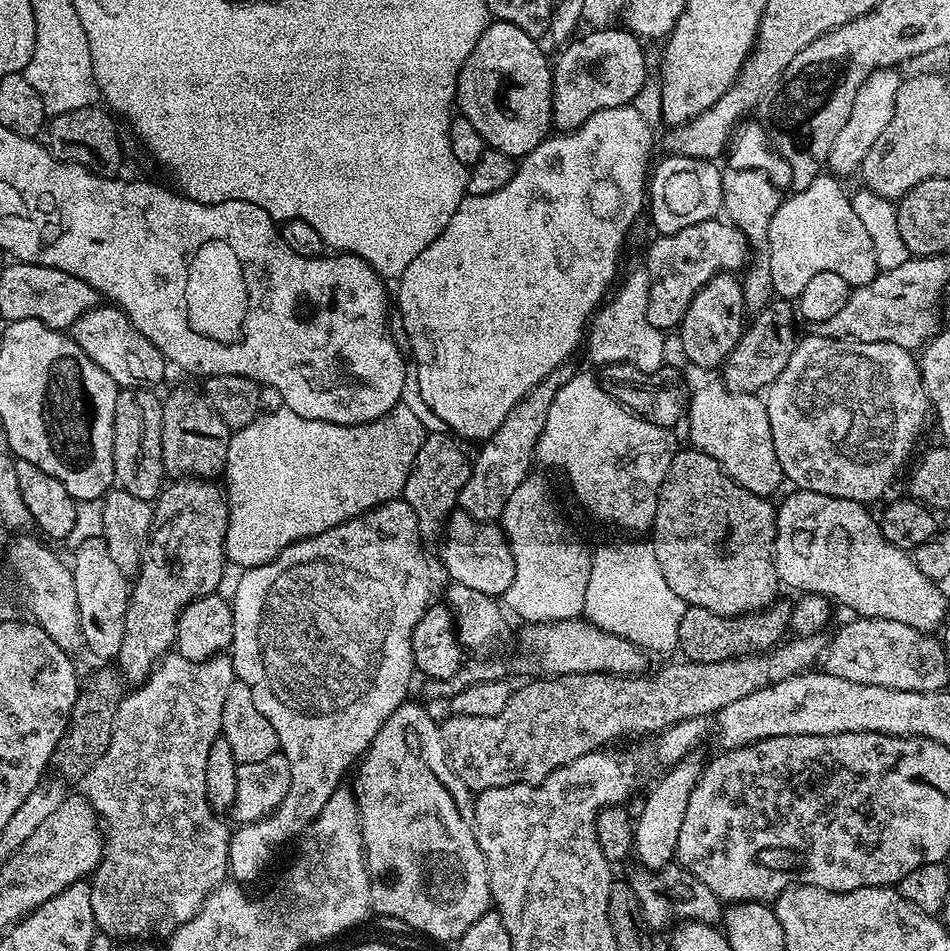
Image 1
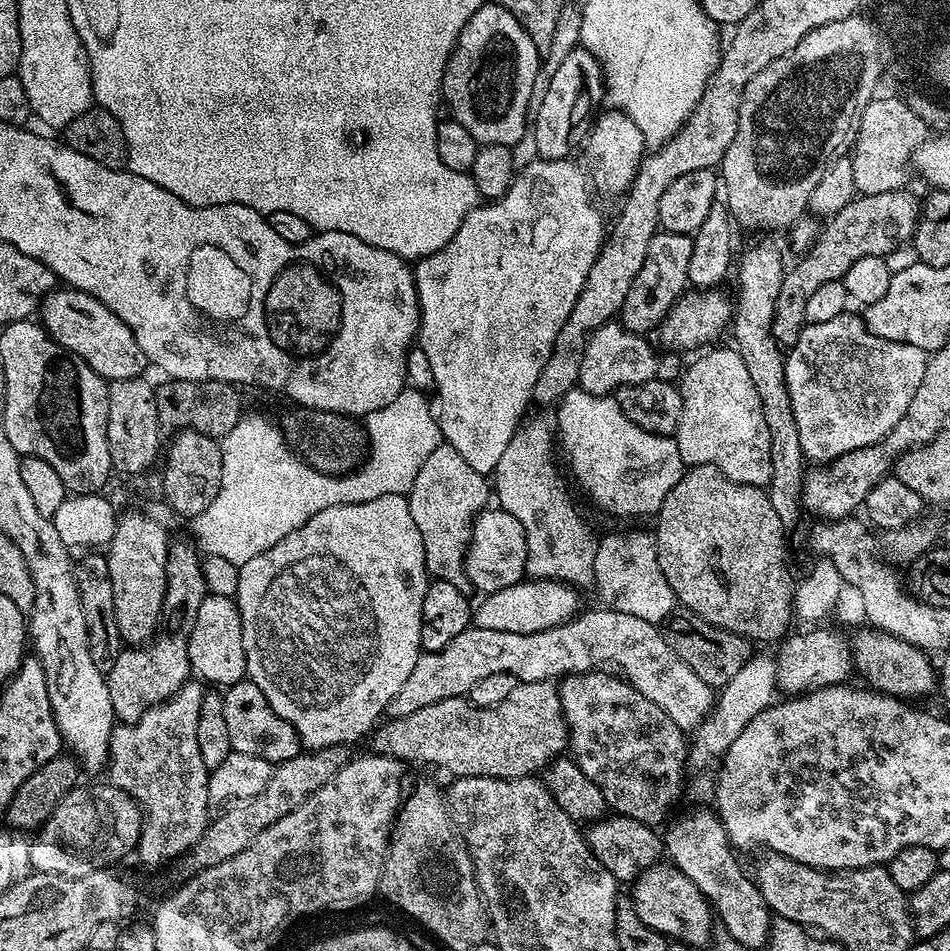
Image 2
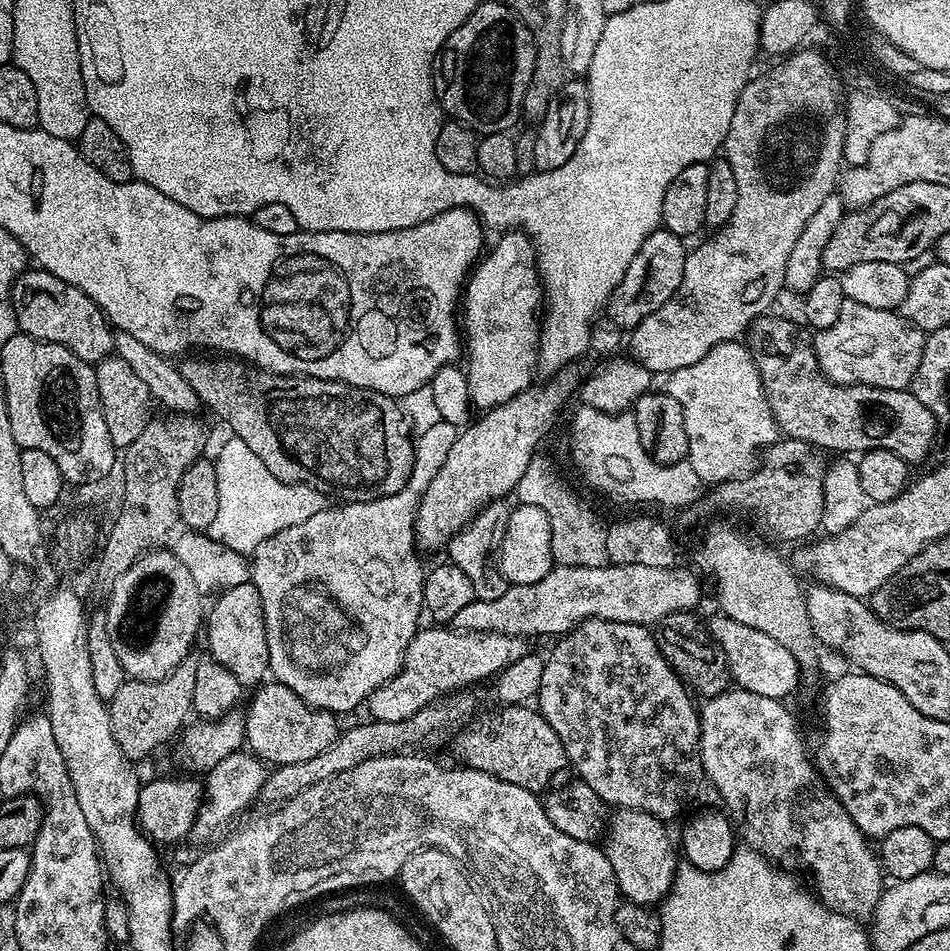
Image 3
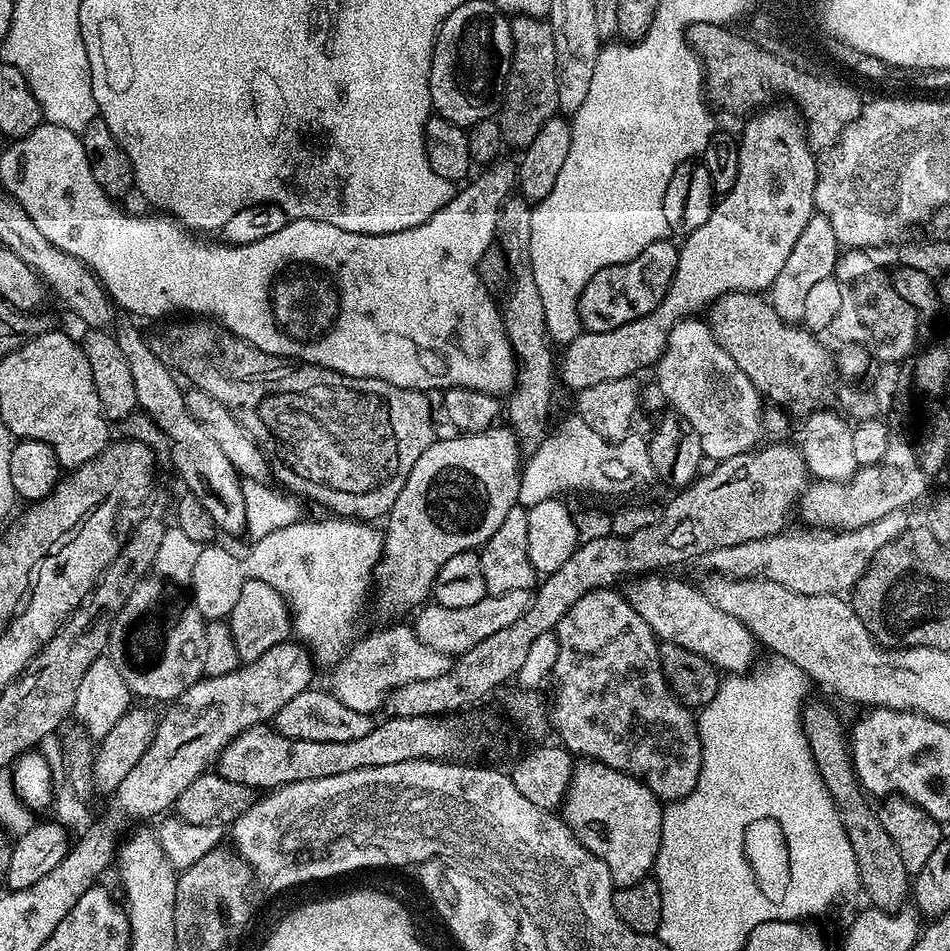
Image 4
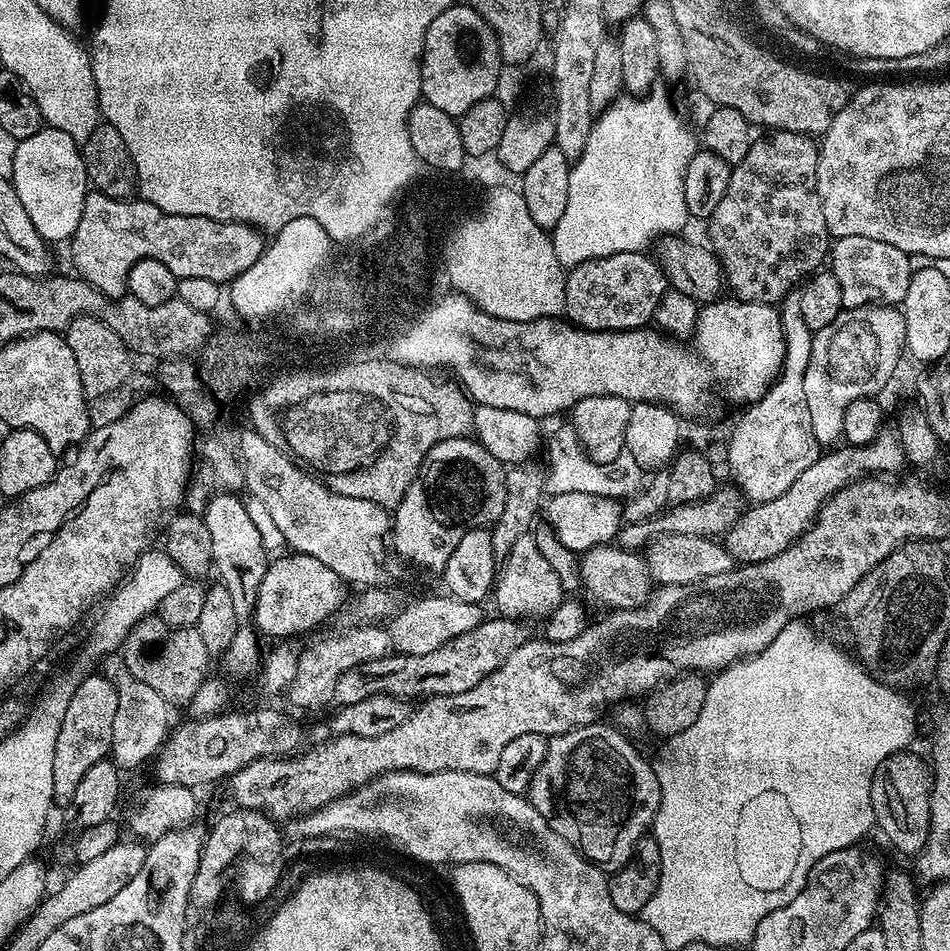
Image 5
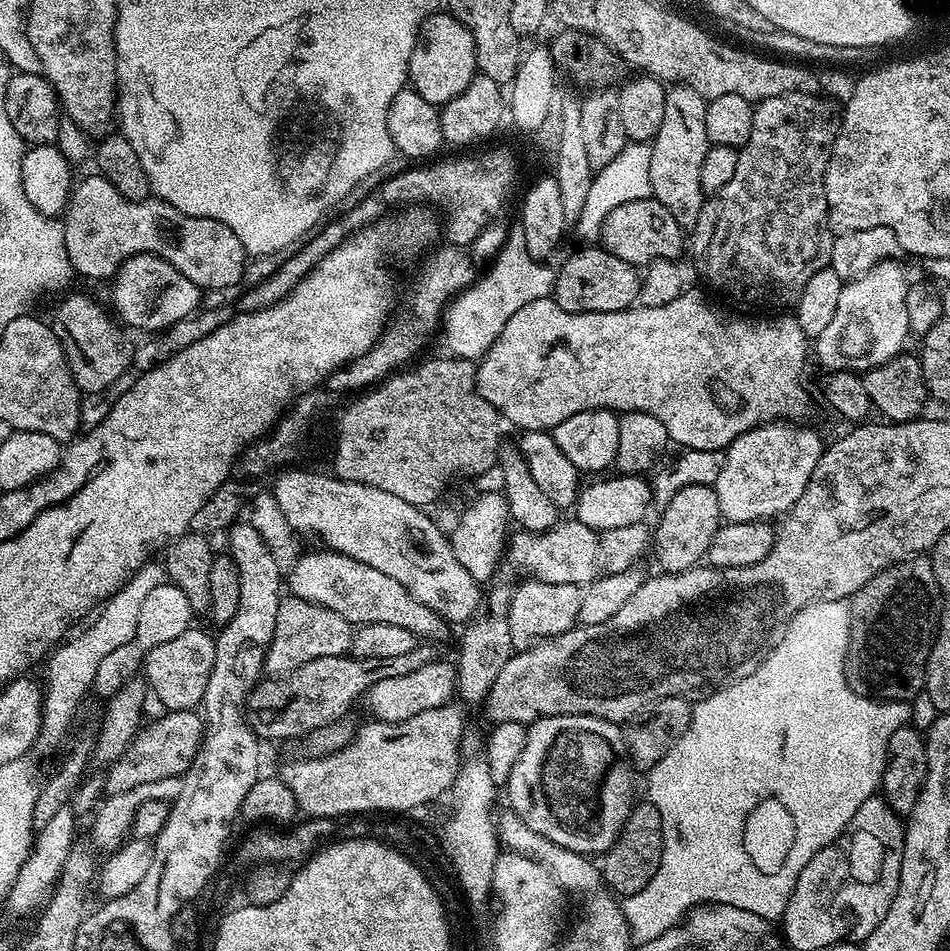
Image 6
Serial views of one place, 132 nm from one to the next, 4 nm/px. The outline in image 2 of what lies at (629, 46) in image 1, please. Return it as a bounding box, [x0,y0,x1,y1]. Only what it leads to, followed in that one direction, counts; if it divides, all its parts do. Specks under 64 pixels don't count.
[530,46,606,160]

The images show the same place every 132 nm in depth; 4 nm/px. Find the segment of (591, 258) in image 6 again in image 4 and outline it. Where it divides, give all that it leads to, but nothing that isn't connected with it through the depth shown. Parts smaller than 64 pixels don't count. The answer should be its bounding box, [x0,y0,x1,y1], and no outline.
[578,238,680,332]

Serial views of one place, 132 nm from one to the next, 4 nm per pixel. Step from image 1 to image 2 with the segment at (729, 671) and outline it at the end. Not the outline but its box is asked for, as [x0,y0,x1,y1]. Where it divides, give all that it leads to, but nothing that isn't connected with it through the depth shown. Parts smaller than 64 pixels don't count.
[371,680,568,780]

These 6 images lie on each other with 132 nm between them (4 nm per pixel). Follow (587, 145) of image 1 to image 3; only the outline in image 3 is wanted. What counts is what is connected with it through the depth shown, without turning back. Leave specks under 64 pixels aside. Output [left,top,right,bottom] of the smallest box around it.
[462,230,544,410]

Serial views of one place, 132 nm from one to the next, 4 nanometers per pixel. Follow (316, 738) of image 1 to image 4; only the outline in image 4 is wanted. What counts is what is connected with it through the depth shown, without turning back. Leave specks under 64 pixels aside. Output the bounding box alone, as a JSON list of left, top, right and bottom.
[246,515,384,666]

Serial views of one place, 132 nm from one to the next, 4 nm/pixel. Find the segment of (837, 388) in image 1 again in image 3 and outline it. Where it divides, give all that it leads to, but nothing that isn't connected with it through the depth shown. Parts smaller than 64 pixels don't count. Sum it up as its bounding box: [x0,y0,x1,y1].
[812,300,926,390]

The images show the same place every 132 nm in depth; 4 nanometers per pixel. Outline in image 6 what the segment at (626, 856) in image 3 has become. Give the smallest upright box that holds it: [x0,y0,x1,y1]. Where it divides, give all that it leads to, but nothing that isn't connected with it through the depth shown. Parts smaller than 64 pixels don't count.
[506,716,634,854]

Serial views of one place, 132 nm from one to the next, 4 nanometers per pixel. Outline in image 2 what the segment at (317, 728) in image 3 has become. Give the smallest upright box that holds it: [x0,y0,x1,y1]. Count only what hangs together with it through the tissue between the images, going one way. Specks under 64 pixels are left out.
[222,678,301,766]

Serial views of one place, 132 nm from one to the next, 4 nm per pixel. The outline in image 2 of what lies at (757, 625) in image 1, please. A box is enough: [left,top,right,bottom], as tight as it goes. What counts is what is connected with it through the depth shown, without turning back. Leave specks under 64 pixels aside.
[662,608,754,690]

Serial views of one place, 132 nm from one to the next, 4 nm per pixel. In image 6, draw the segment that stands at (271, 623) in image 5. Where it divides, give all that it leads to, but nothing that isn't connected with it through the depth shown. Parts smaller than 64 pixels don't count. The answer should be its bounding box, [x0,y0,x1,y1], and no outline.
[286,550,449,641]

